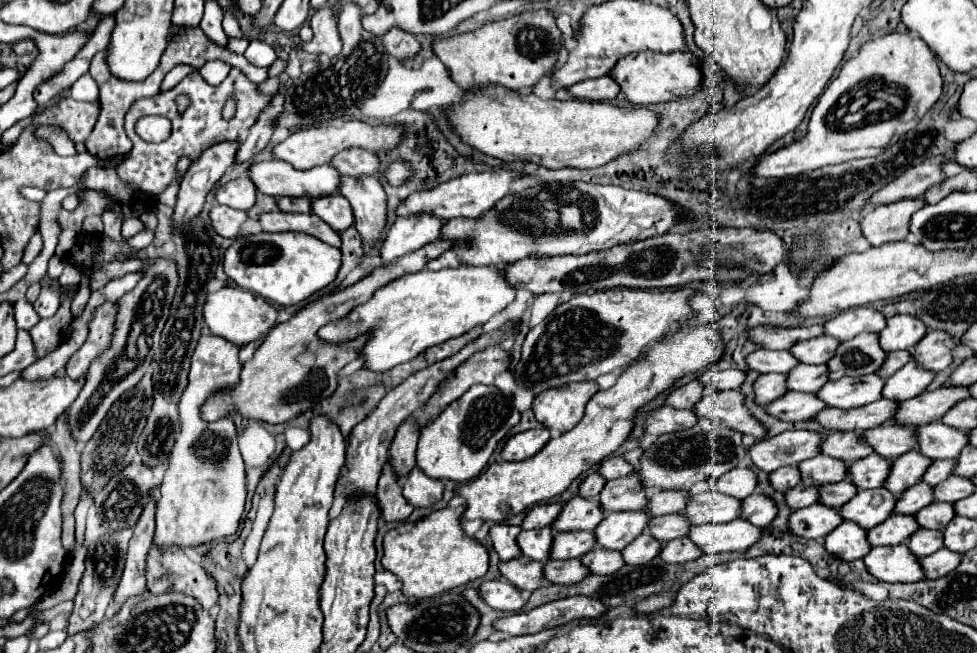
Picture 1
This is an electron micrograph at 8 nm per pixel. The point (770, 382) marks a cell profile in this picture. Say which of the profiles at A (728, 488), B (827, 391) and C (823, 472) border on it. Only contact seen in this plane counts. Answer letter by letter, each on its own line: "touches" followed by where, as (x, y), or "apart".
A: apart
B: apart
C: apart

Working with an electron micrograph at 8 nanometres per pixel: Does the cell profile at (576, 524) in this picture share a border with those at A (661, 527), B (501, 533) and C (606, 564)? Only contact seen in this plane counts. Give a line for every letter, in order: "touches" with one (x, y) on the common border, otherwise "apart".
A: apart
B: apart
C: apart

